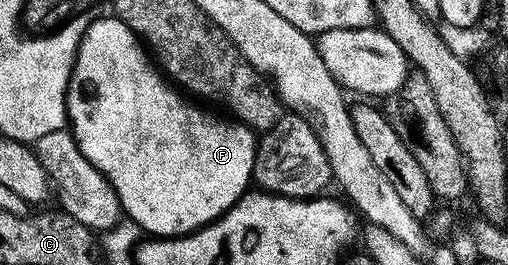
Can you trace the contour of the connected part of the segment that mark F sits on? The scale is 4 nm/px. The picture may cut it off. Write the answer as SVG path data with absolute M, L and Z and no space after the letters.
M114 16L88 21L87 30L79 39L79 51L75 54L75 63L71 69L71 79L67 85L67 121L69 131L75 138L77 148L80 149L89 163L93 164L97 172L101 173L111 183L119 202L122 213L130 221L139 225L144 235L156 238L177 238L180 234L189 234L208 226L210 222L221 217L225 211L235 205L244 194L248 193L252 185L253 164L255 163L255 148L257 145L256 131L250 130L241 122L228 120L226 117L214 118L211 114L202 114L195 106L186 102L188 99L160 71L156 63L149 57L148 51L135 33L120 19Z

